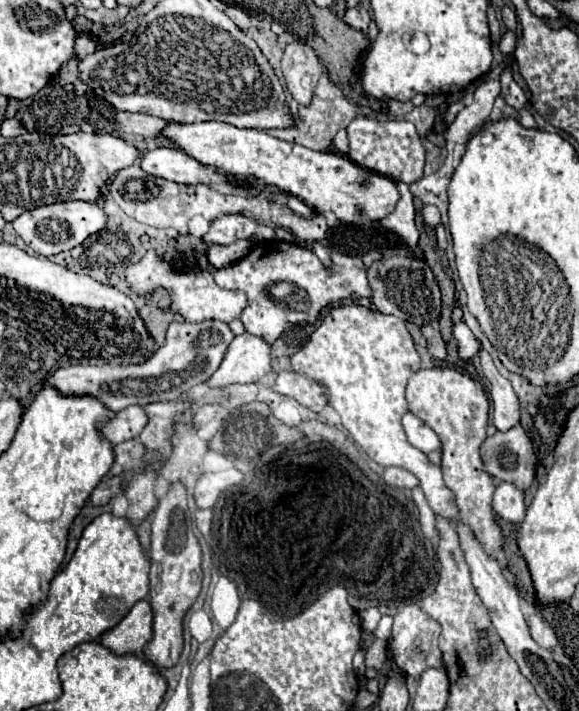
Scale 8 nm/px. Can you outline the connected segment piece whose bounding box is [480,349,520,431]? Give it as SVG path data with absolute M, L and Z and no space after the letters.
M482 349L480 363L484 377L490 379L490 397L492 397L492 423L498 431L508 431L520 423L520 405L518 397L508 379L504 379L492 363L492 357Z

